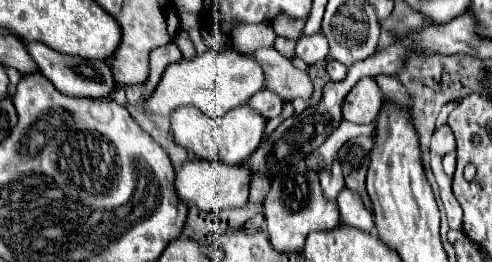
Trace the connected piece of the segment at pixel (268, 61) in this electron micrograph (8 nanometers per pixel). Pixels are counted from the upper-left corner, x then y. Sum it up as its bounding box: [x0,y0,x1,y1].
[245,46,313,102]

